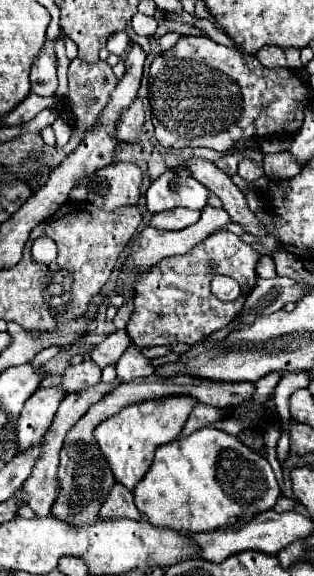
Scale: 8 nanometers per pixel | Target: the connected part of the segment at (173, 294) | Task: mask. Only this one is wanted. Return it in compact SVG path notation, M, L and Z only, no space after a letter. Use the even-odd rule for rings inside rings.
M228 230L208 236L186 254L164 258L134 286L134 312L126 326L128 336L138 348L170 346L174 342L194 346L206 340L214 330L226 328L244 306L246 294L256 284L254 268L258 258L260 254L250 244L244 244ZM210 262L216 264L210 266ZM216 274L230 276L240 284L242 294L234 302L222 302L210 292L210 282Z

